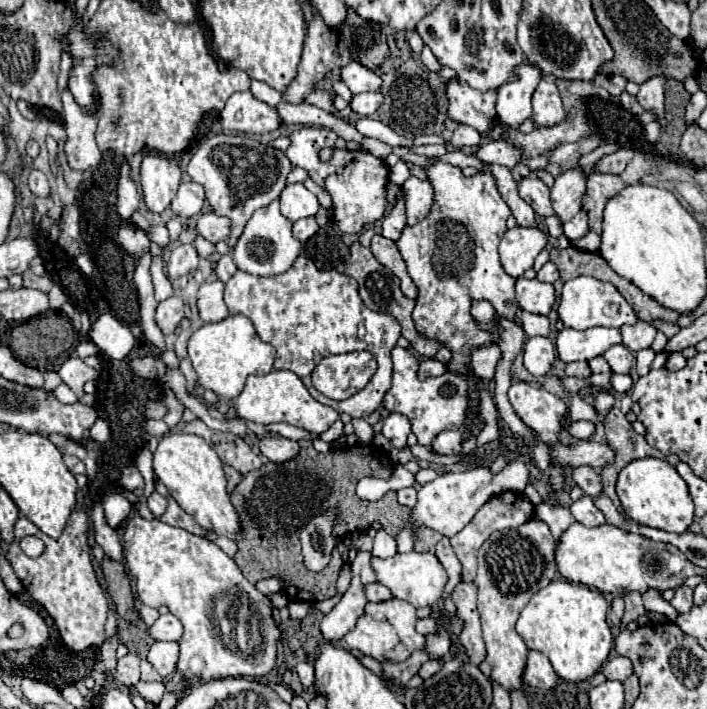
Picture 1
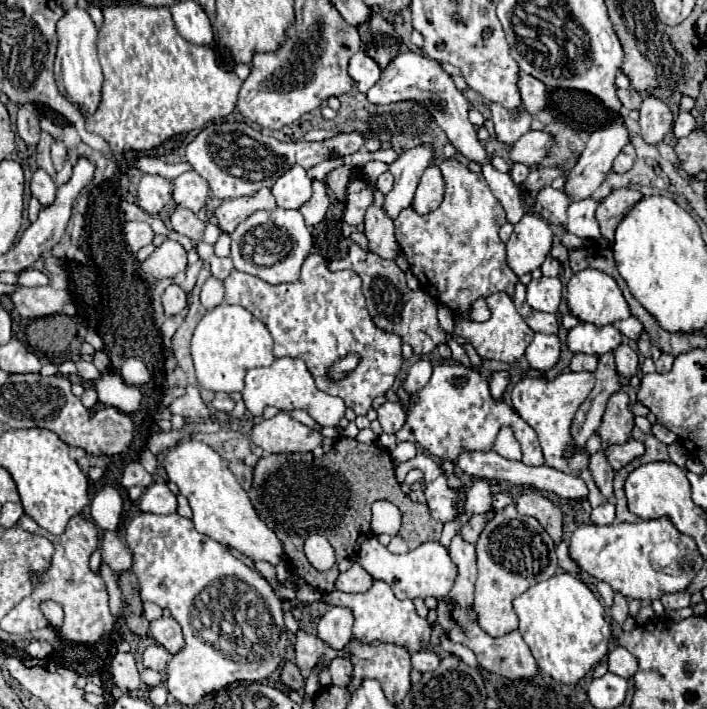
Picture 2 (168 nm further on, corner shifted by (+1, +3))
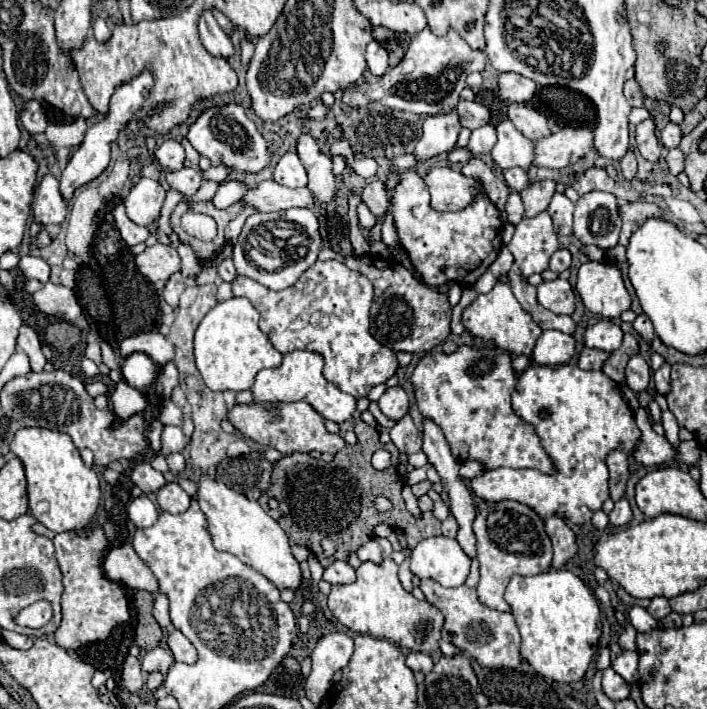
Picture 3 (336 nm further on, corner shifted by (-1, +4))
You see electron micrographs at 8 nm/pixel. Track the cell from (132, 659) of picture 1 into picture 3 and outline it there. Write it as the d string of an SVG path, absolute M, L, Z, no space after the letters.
M129 655L123 663L123 675L121 675L121 685L129 691L129 693L137 693L143 687L143 677L141 677L141 663L137 661L137 657Z

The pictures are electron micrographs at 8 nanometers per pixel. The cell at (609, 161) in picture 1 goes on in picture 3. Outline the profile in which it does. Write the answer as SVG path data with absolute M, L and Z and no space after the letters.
M629 149L627 155L621 159L621 171L623 171L623 177L625 177L625 179L633 179L635 173L637 173L637 161L635 161L635 155L633 155L631 149Z

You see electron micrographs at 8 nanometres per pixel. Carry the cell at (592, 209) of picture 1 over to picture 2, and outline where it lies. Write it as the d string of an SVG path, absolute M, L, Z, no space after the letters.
M619 188L619 190L613 190L605 200L601 200L601 204L597 208L597 220L599 220L601 232L605 234L605 238L609 238L609 240L615 238L615 228L633 210L633 206L641 198L643 198L643 194L637 190Z

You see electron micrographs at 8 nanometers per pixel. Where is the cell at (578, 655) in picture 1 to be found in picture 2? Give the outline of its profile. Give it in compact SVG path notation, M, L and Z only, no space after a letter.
M561 572L531 586L513 600L513 610L519 616L519 632L531 648L539 670L561 684L579 682L607 654L611 626L603 616L601 602L577 574Z

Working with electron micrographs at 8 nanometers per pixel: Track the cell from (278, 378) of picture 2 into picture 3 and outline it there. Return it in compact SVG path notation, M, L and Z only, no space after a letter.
M291 351L283 357L283 363L275 369L263 369L255 377L255 385L251 387L255 403L291 403L291 401L307 401L323 419L331 419L335 423L343 423L355 413L355 399L335 385L331 385L323 377L323 357L311 351Z

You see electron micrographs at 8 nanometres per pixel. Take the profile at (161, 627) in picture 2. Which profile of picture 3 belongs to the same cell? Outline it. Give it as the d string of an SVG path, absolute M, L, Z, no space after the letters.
M169 627L167 633L167 645L175 655L175 661L183 661L183 663L195 663L197 661L197 651L191 645L191 641L175 627Z

